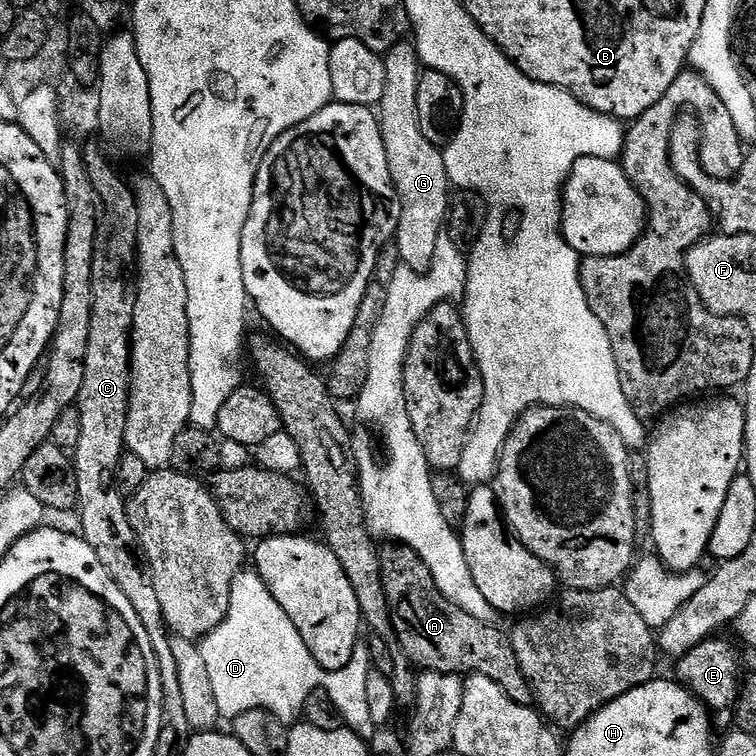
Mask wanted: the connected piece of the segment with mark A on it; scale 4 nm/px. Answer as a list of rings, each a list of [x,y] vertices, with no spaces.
[[[385,543],[380,548],[380,569],[400,648],[417,669],[451,676],[485,676],[498,682],[514,702],[533,703],[532,685],[522,674],[511,639],[505,633],[503,636],[495,623],[474,618],[474,614],[466,614],[466,610],[447,600],[442,590],[438,590],[434,574],[417,552],[404,544]]]

